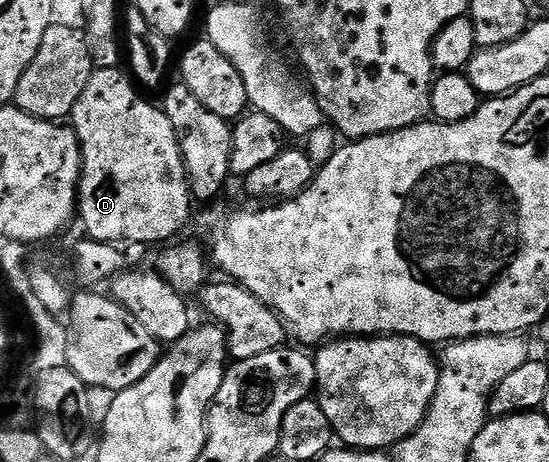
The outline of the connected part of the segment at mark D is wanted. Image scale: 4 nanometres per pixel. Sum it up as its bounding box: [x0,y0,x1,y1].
[71,67,191,247]

